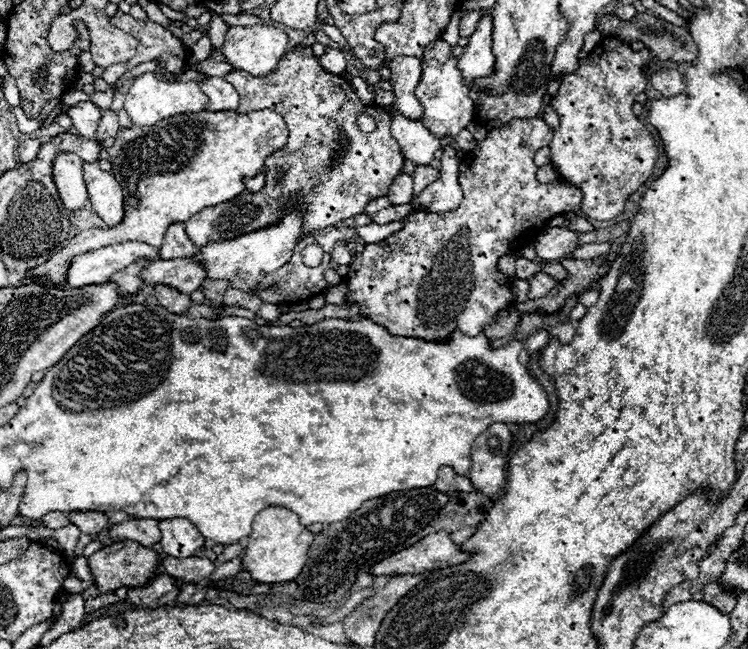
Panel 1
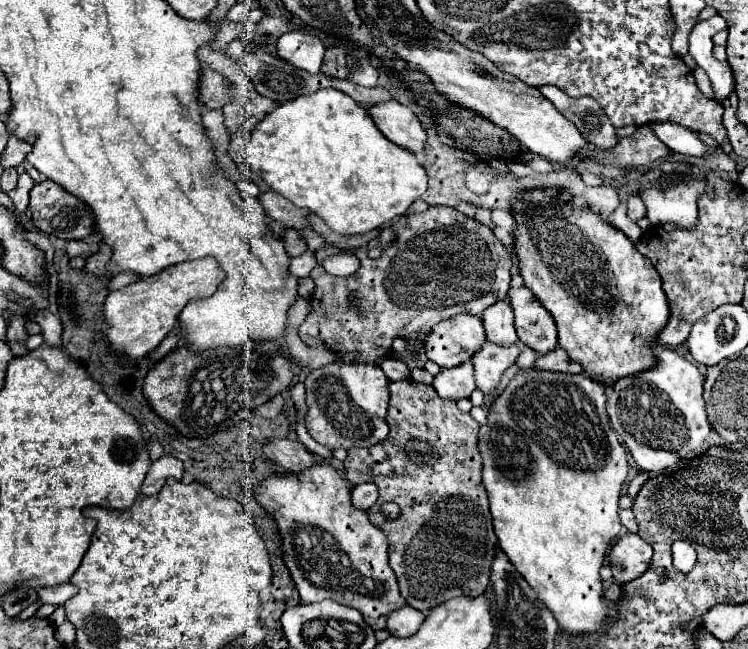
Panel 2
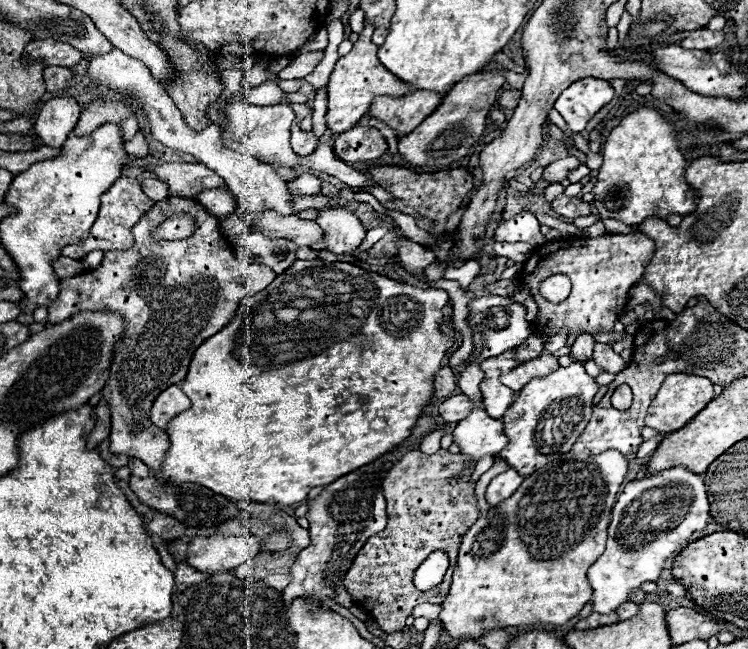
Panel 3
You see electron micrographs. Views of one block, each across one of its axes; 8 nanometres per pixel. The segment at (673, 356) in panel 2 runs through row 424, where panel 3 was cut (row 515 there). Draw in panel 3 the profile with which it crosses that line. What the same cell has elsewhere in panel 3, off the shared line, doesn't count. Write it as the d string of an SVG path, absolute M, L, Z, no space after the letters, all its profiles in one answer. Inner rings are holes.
M674 466L630 480L614 504L606 550L588 568L588 580L594 588L594 612L610 614L628 600L628 592L638 590L644 582L658 580L668 560L694 542L708 520L710 502L704 474L694 474L686 466Z

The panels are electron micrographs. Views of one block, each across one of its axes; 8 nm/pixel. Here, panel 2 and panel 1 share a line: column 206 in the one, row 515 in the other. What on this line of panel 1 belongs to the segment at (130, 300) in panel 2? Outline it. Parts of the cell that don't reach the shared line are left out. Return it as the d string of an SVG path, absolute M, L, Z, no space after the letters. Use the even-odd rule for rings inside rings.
M264 508L254 518L254 530L248 536L248 546L242 556L242 570L250 572L252 580L262 584L276 582L292 582L304 568L308 558L308 548L314 542L314 534L310 534L296 518L292 510L286 508Z

